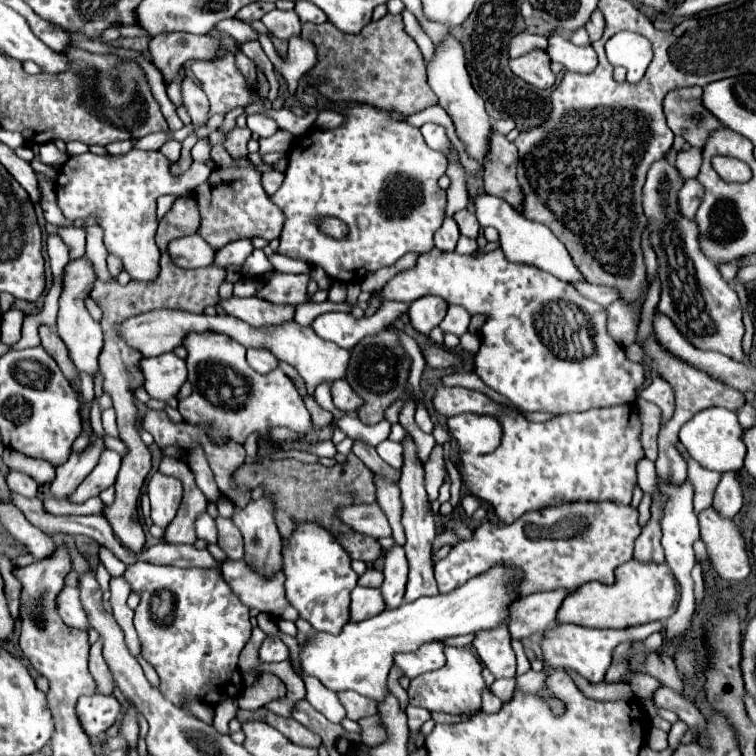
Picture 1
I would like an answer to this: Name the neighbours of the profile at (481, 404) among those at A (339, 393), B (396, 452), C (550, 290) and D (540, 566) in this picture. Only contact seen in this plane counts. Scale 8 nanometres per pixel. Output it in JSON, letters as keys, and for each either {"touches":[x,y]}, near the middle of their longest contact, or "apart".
{"A":"apart","B":"apart","C":{"touches":[595,407]},"D":{"touches":[562,504]}}

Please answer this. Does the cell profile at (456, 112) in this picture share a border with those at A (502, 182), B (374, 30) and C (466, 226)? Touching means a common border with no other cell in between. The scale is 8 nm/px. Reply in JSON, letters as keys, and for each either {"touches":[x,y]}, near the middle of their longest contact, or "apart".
{"A":{"touches":[485,145]},"B":{"touches":[429,85]},"C":"apart"}

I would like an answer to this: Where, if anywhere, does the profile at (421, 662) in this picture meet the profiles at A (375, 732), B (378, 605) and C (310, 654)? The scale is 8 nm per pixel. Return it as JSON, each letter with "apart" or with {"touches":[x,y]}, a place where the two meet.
{"A":"apart","B":"apart","C":{"touches":[416,650]}}

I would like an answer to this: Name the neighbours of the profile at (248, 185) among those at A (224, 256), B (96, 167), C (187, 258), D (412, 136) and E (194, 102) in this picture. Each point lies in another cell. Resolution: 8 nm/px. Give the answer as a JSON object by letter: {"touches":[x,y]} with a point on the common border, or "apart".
{"A":{"touches":[233,240]},"B":{"touches":[206,180]},"C":{"touches":[206,241]},"D":{"touches":[280,213]},"E":"apart"}

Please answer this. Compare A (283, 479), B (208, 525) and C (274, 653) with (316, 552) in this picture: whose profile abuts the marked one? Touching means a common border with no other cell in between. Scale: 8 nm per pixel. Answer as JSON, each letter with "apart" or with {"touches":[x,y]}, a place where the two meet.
{"A":{"touches":[328,533]},"B":"apart","C":"apart"}

